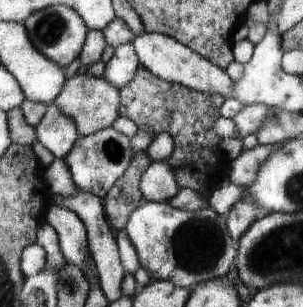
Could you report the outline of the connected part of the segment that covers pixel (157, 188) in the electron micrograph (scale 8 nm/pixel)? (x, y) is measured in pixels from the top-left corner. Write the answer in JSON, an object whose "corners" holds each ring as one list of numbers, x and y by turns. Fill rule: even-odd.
{"corners":[[152,159,142,174,139,188,143,199,149,202,166,202,180,189,167,160,154,162]]}

